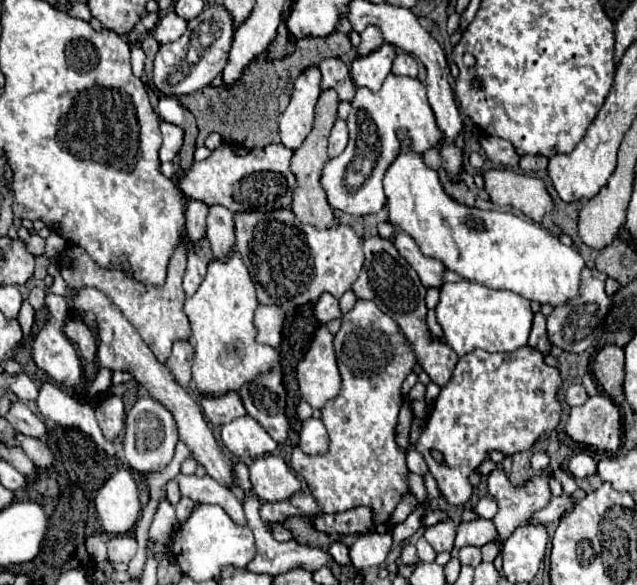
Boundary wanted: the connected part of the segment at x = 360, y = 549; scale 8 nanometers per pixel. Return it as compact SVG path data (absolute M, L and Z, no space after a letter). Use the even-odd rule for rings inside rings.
M366 532L350 547L349 555L354 568L379 566L392 548L392 532Z

